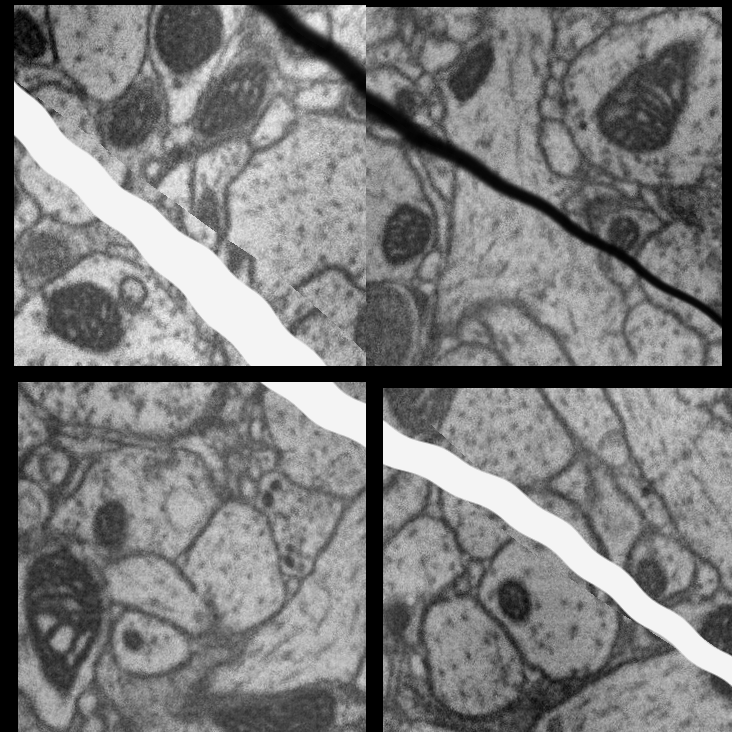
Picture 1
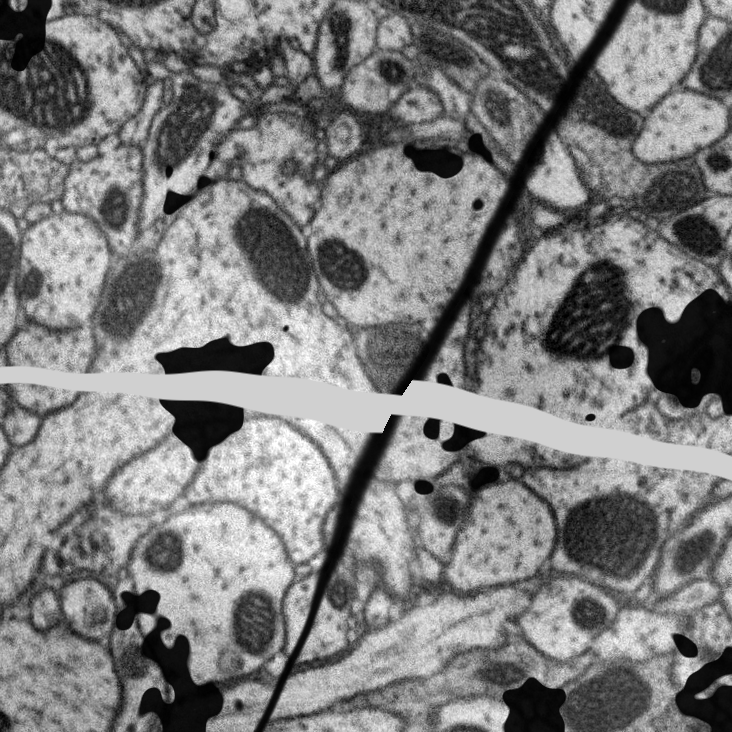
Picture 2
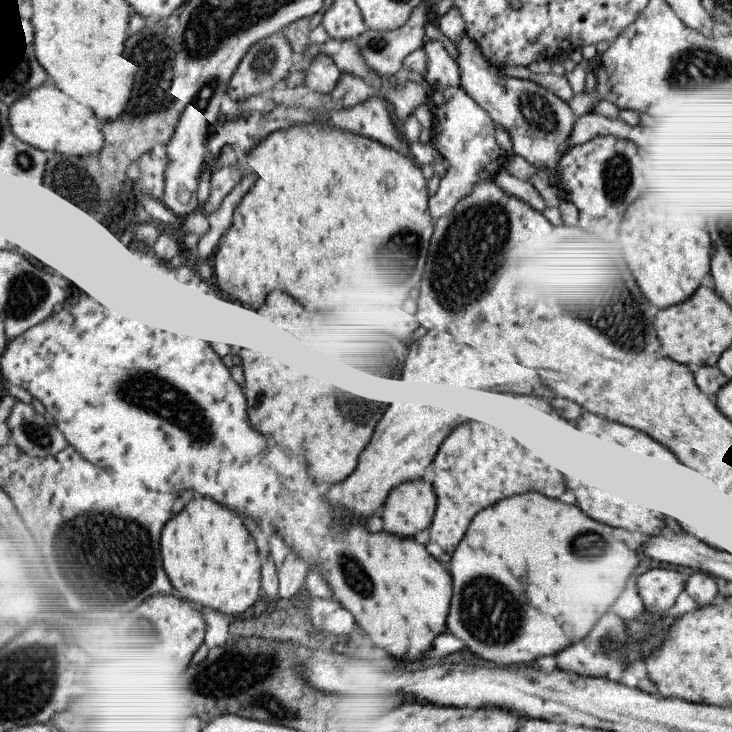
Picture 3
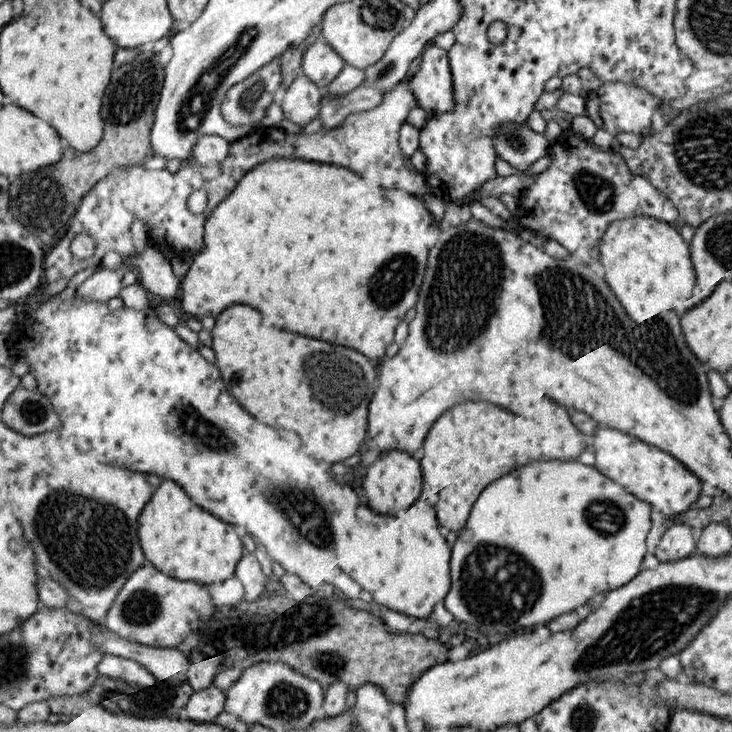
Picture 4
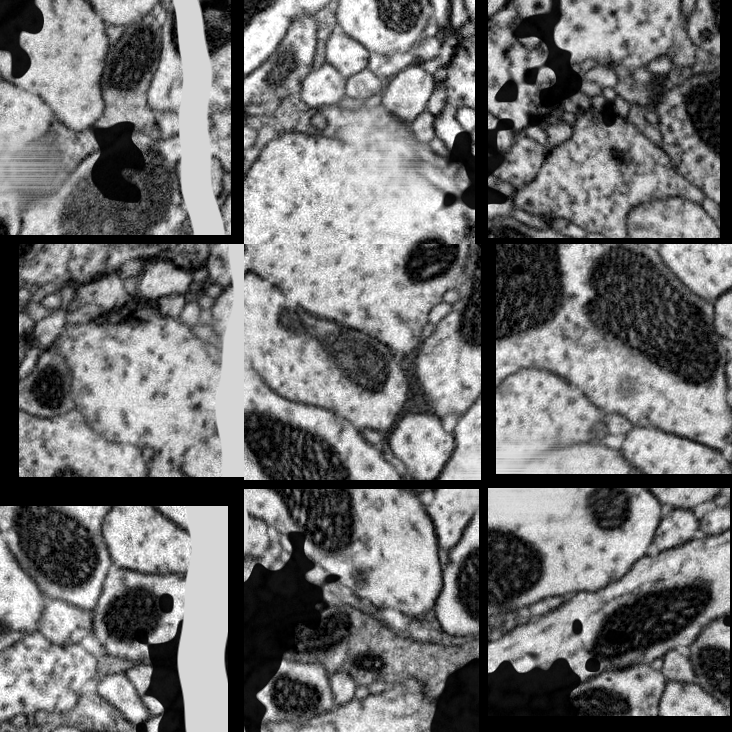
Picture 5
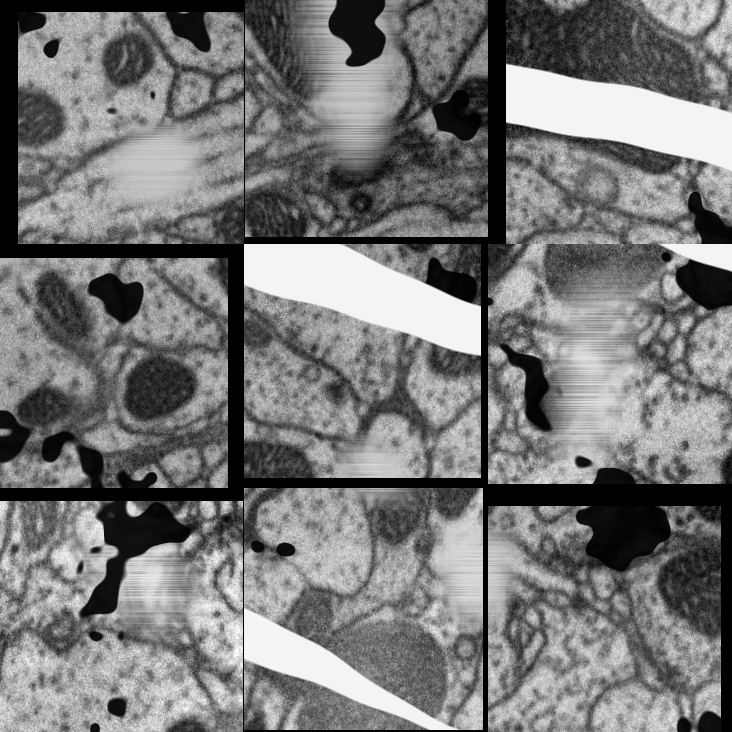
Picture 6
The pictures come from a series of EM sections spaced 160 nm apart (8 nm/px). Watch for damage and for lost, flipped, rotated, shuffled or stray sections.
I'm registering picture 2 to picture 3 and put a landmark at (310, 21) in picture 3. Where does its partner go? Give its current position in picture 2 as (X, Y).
(437, 46)

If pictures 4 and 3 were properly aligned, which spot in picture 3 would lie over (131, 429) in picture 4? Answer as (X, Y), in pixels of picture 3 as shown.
(148, 443)

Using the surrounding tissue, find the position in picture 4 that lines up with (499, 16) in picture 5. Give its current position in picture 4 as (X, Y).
(475, 33)

